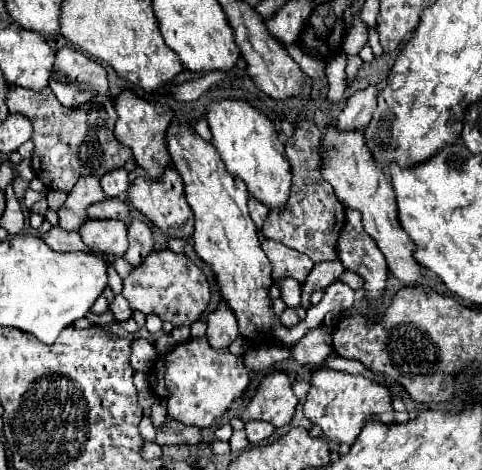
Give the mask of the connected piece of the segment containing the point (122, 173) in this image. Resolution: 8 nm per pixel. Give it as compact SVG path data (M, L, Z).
M115 170L115 172L107 172L107 176L101 178L101 186L107 198L117 198L121 194L127 192L129 188L129 174L127 170Z

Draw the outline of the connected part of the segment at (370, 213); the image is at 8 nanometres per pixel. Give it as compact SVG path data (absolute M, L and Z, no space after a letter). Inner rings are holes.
M329 126L323 138L323 148L325 148L323 178L333 186L339 202L363 214L363 228L373 238L377 248L383 252L383 256L387 258L389 272L401 282L405 282L407 286L417 284L423 278L423 274L421 274L421 266L413 258L415 244L399 224L395 192L391 188L391 182L385 170L379 168L375 160L371 160L371 152L367 152L367 146L363 146L363 134L347 132L347 136L337 136L335 126ZM331 144L335 144L335 156L331 156Z

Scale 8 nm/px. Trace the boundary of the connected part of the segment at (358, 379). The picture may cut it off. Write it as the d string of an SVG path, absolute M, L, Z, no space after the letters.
M317 370L311 378L311 390L303 404L305 416L323 430L323 436L337 444L353 444L359 436L361 428L367 420L379 420L383 424L391 424L393 406L389 390L381 384L375 384L363 376L353 376L337 370Z

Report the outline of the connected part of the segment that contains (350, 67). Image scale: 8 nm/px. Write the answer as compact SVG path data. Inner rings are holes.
M358 55L347 56L347 68L345 68L347 78L345 78L345 86L351 86L351 82L355 80L355 76L357 76L357 72L359 72L361 64L363 64L363 60L361 60Z

